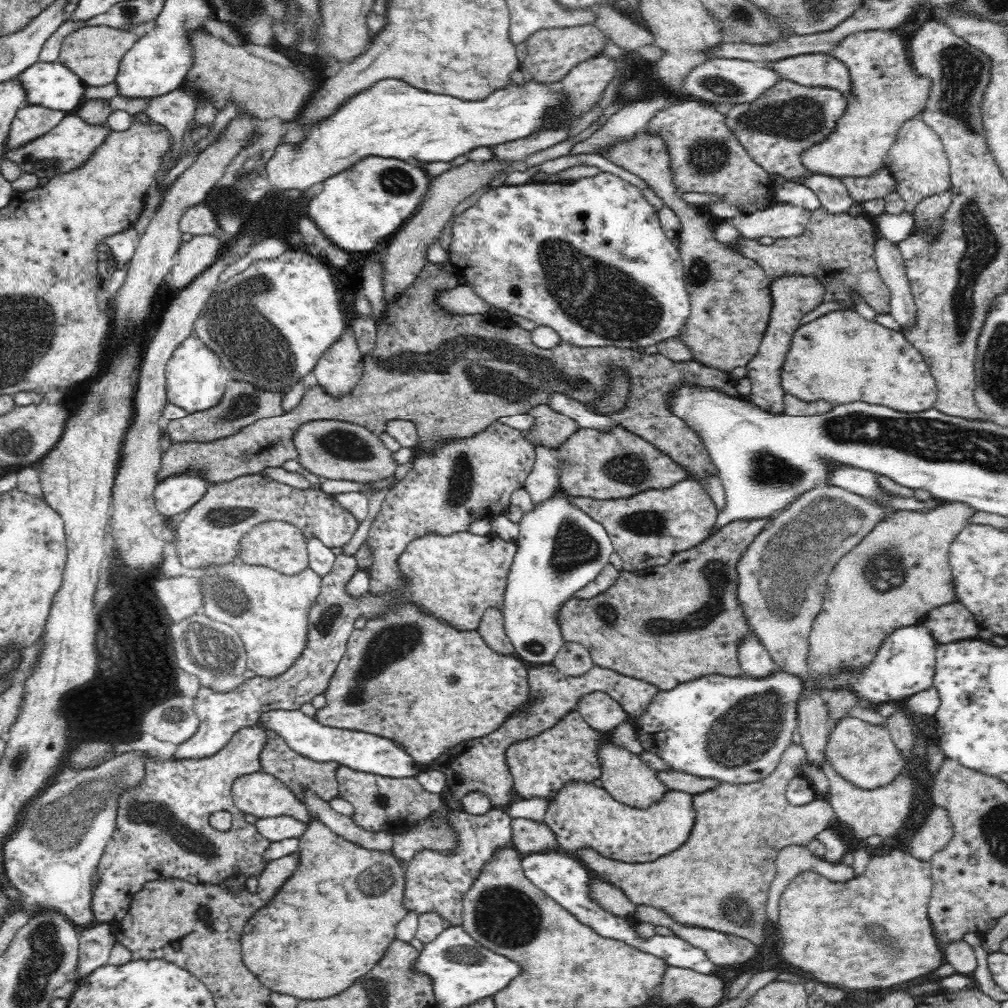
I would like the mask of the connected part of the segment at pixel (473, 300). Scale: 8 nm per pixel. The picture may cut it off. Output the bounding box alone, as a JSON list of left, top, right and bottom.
[436,284,491,315]

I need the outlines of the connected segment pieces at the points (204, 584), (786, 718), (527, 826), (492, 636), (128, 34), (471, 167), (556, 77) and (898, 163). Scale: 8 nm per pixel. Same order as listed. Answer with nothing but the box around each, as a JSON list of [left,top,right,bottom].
[[193,563,321,677],[625,670,803,784],[511,817,558,855],[479,607,515,654],[58,26,138,86],[379,160,508,303],[522,25,608,83],[885,116,951,214]]

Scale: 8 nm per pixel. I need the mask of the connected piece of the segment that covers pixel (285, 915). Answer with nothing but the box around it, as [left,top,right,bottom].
[242,819,407,1000]

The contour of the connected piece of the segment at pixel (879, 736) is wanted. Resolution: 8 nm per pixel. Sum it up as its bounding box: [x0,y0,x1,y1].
[825,717,906,790]

